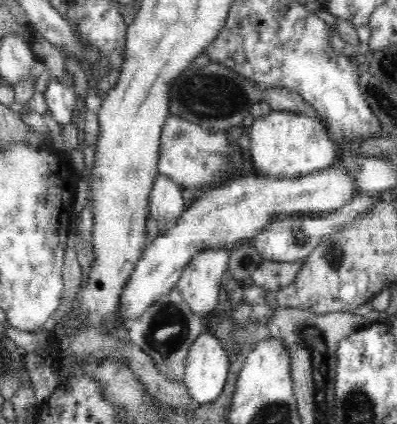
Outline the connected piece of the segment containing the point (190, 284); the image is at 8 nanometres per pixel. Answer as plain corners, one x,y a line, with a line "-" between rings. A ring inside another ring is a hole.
202,249
184,269
177,288
198,317
212,318
218,307
218,290
228,268
229,250

